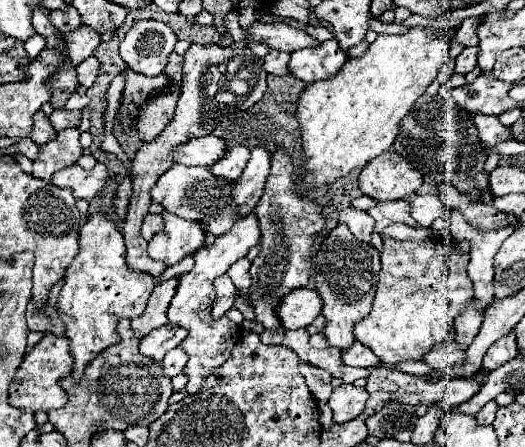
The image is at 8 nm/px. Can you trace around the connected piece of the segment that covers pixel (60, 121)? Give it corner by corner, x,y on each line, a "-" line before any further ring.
54,110
54,114
50,116
50,122
60,132
60,130
66,130
66,128
78,128
80,126
80,118
82,118
80,110
72,110
72,112

